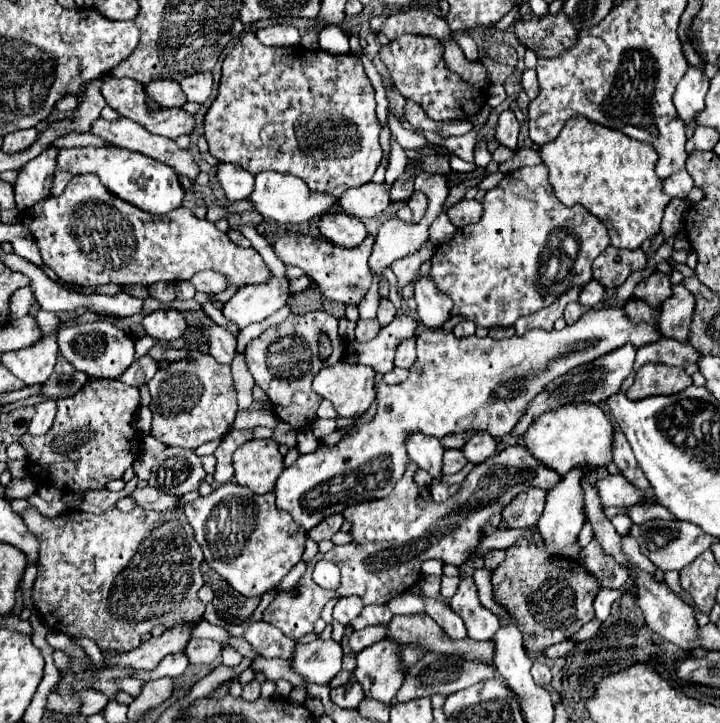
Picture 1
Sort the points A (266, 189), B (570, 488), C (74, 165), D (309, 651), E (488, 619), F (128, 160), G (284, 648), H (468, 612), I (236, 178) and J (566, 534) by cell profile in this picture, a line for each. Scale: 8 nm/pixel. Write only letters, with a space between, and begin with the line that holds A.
A
B J
C F
D
E H
G
I

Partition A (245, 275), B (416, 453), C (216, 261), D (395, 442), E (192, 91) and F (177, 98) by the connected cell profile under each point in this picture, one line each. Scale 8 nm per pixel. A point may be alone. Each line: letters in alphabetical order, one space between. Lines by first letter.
A C
B
D
E
F

